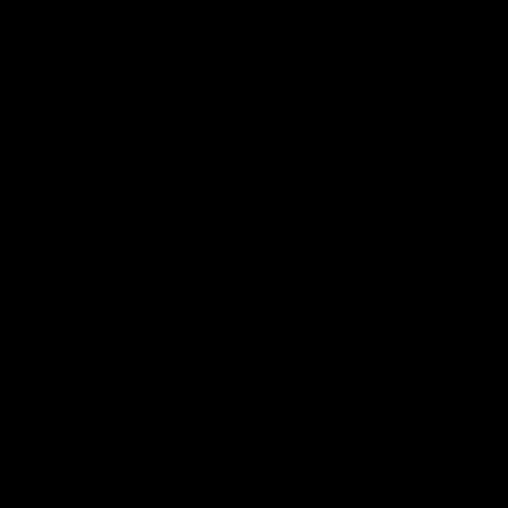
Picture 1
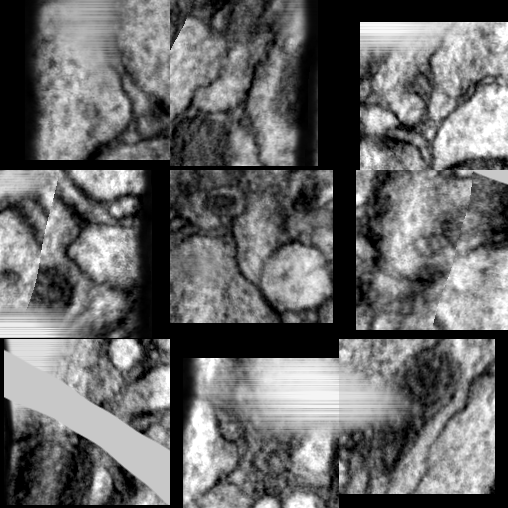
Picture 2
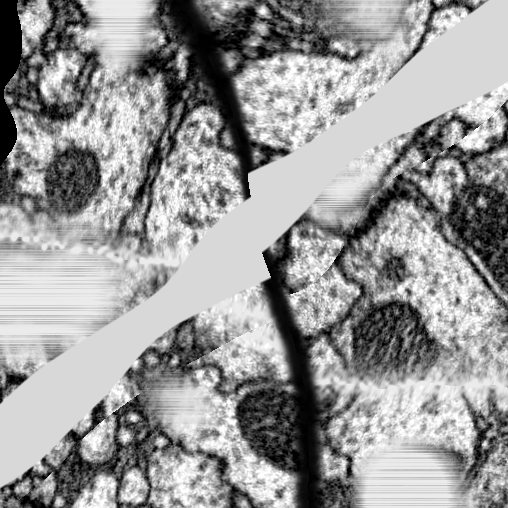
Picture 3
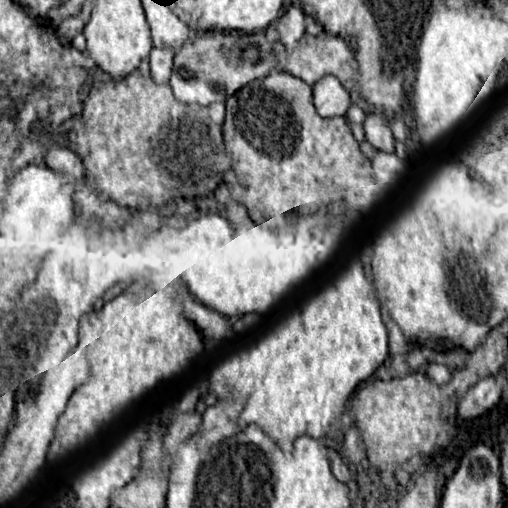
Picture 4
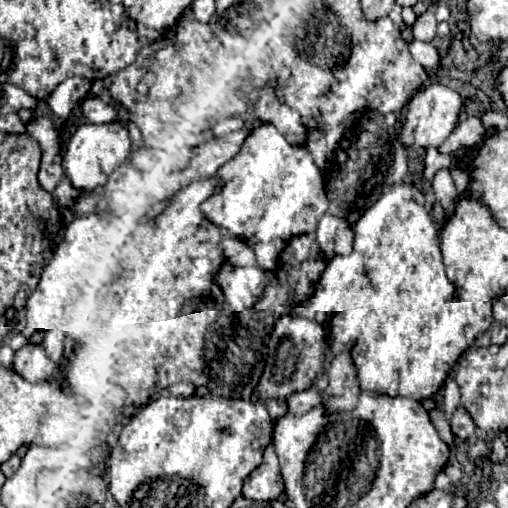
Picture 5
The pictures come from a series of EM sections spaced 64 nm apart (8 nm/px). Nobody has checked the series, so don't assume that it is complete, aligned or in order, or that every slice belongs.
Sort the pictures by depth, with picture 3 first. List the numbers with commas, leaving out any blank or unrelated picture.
3, 2, 4, 5

